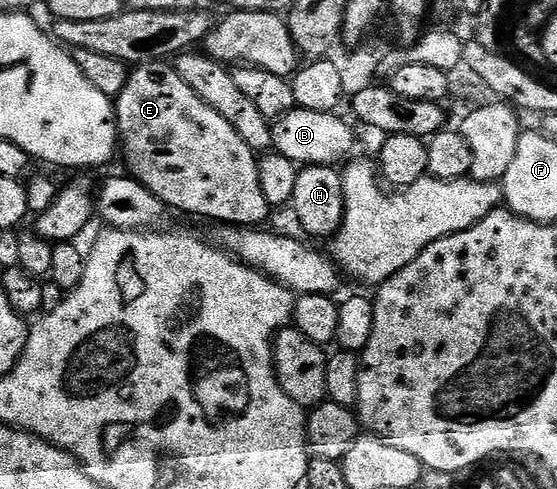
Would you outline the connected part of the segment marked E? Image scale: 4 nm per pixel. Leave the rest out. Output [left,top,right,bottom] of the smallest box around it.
[114,60,270,227]

